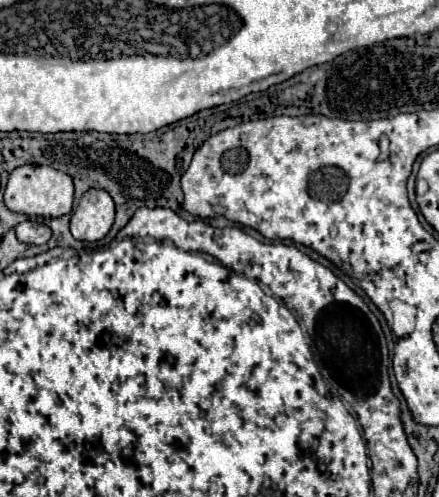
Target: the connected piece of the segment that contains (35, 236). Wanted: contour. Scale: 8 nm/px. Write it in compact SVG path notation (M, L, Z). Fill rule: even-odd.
M26 220L16 226L16 236L20 242L26 242L26 244L46 244L52 236L52 230L42 222Z

